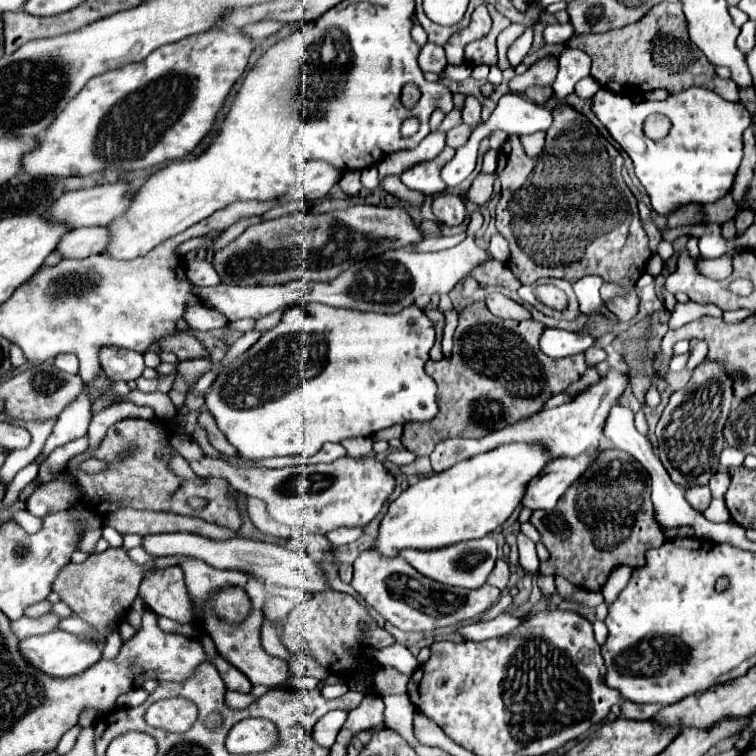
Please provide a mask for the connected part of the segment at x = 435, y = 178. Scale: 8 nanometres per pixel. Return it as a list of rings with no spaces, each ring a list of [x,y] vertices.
[[[445,148],[437,158],[429,160],[429,162],[421,162],[421,164],[409,168],[407,172],[403,172],[401,182],[411,190],[423,192],[425,196],[441,194],[445,190],[445,182],[441,180],[439,172],[453,158],[453,154],[455,154],[453,148]]]

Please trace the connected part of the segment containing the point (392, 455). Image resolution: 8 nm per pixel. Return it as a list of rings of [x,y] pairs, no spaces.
[[[389,450],[387,454],[387,462],[395,466],[405,466],[405,464],[411,464],[413,460],[415,460],[415,454],[409,450]]]

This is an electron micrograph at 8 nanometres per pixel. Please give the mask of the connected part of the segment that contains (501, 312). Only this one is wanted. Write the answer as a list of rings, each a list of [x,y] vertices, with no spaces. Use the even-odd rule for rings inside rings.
[[[493,292],[493,298],[489,298],[489,302],[485,302],[485,304],[487,304],[489,312],[495,314],[497,318],[505,318],[505,320],[529,320],[531,318],[531,312],[527,308],[509,300],[503,294]]]

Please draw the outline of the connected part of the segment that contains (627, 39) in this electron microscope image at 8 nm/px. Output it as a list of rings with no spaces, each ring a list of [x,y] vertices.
[[[659,4],[653,10],[649,10],[639,22],[629,24],[625,28],[609,30],[605,34],[579,34],[573,36],[569,42],[565,42],[565,48],[579,48],[591,58],[591,76],[607,90],[615,94],[635,94],[635,92],[651,92],[655,88],[669,88],[671,92],[681,92],[689,86],[707,86],[715,88],[719,96],[723,96],[729,102],[739,100],[739,88],[735,86],[733,80],[721,80],[715,74],[715,66],[707,62],[705,54],[693,46],[687,34],[687,22],[681,10],[681,4]]]

